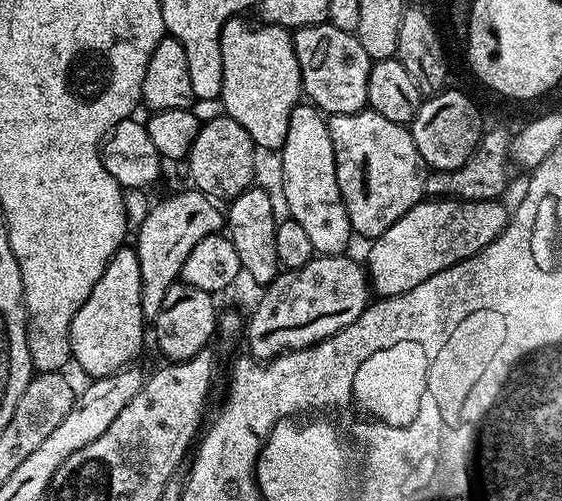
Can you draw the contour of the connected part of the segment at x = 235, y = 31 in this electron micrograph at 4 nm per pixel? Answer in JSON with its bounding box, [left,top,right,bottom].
[221,16,303,150]

